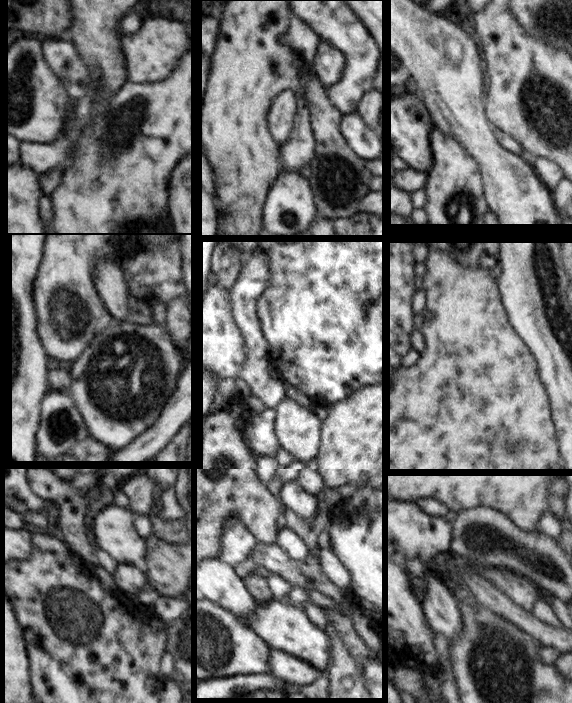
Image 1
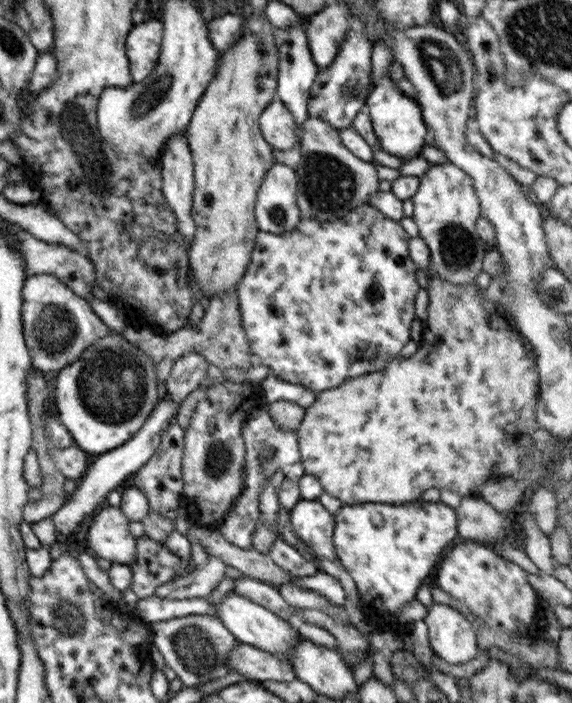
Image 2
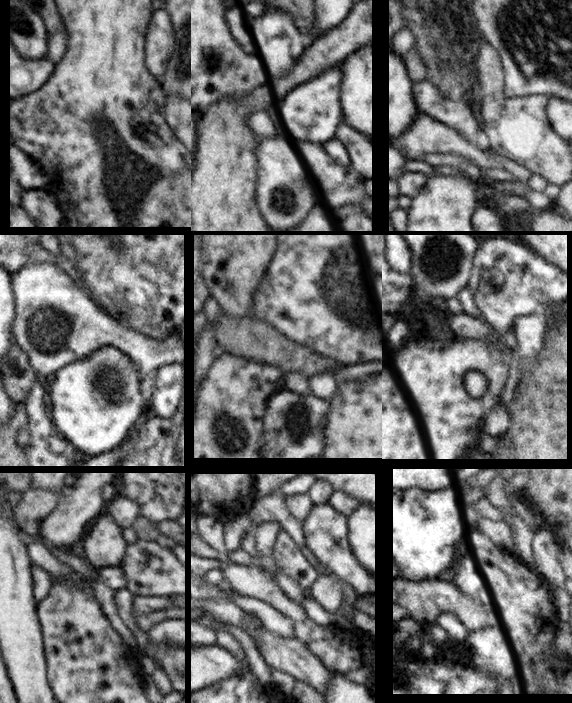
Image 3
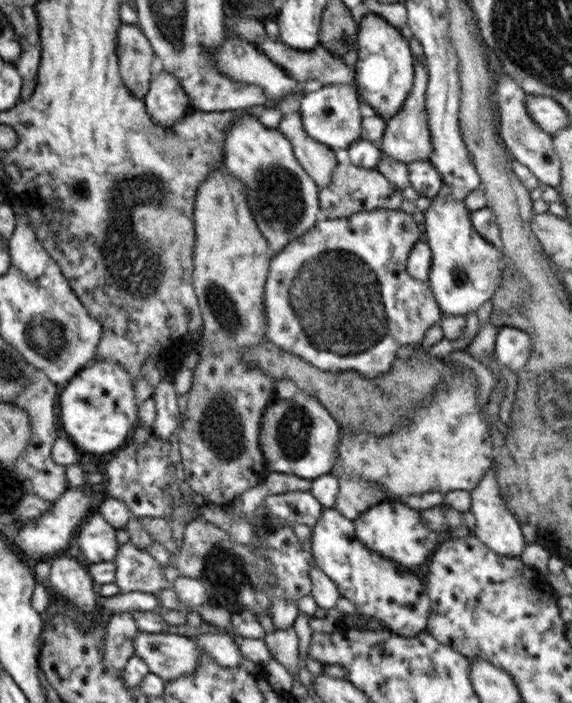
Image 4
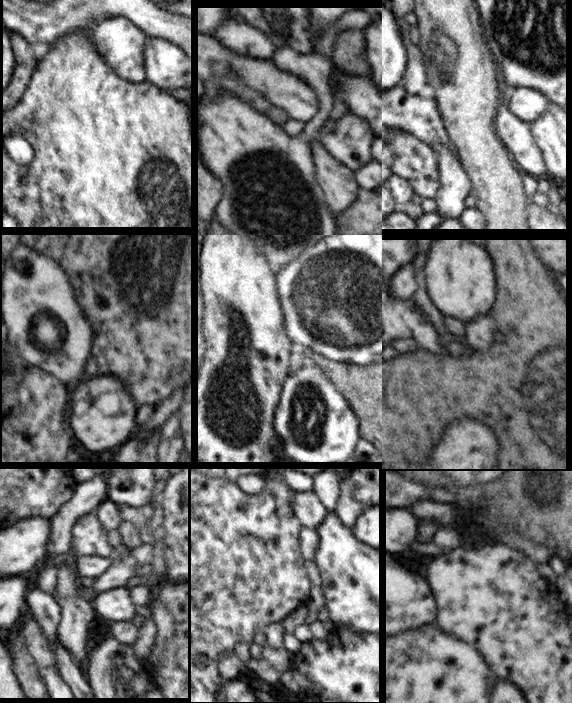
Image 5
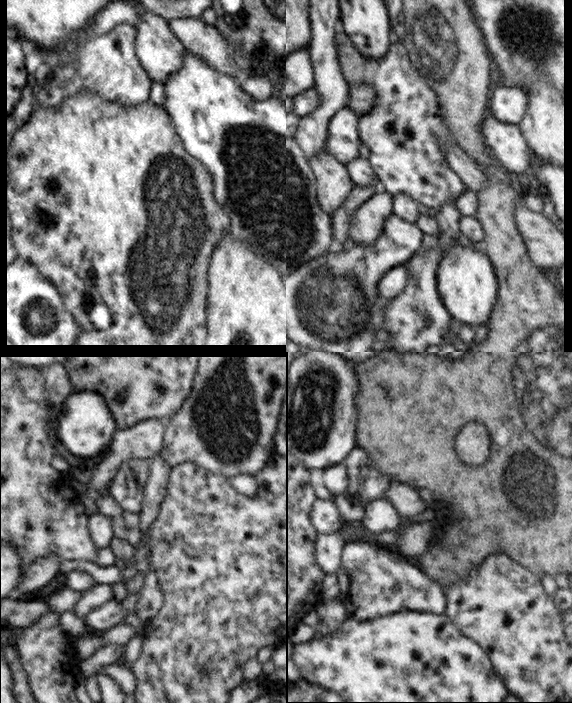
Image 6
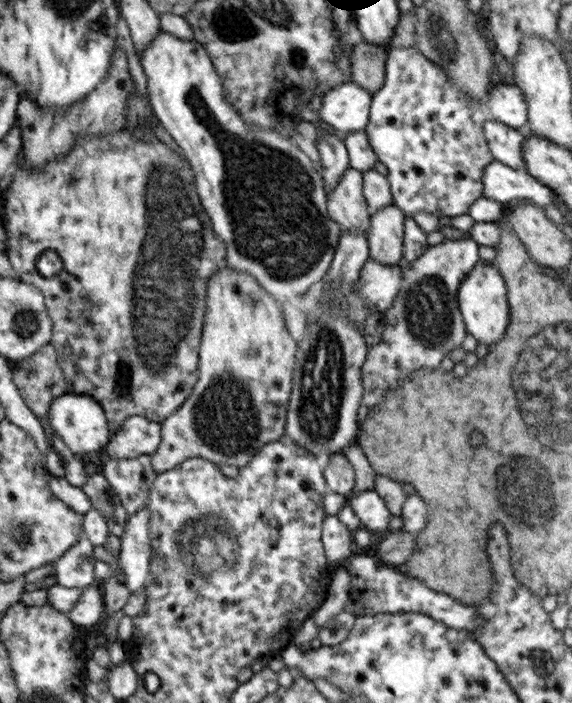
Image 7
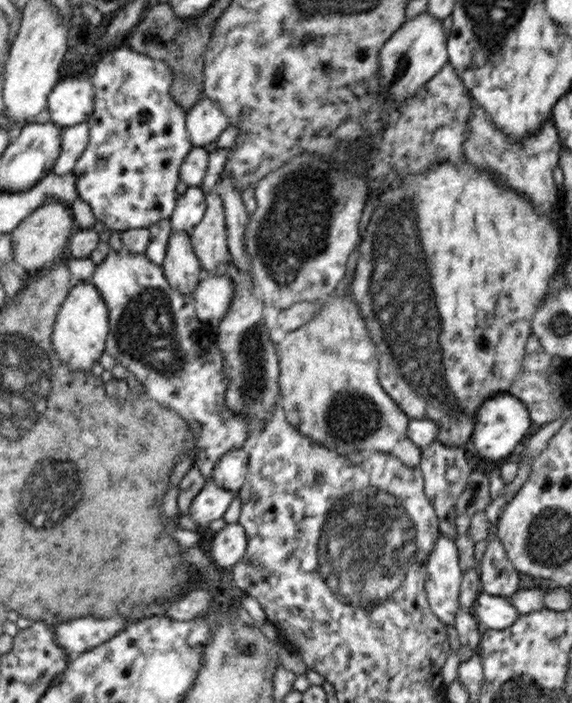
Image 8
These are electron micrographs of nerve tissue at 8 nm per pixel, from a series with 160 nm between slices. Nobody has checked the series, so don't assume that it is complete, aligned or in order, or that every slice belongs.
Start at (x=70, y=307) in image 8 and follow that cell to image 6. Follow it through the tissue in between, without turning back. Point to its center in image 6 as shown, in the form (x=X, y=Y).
(x=467, y=284)

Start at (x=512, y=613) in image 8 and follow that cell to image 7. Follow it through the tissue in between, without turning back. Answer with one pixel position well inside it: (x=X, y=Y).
(x=87, y=612)

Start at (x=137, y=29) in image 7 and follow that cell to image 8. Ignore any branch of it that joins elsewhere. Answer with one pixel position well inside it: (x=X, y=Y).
(x=440, y=0)

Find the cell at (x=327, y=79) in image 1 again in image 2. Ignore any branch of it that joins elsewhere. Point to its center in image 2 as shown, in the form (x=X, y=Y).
(x=326, y=31)

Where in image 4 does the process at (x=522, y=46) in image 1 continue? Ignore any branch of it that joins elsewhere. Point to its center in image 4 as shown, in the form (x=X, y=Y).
(x=527, y=144)

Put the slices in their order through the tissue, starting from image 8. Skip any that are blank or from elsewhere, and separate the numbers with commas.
8, 7, 6, 5, 4, 3, 2, 1

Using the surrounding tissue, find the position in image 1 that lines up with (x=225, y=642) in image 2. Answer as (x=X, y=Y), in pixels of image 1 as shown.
(x=231, y=637)

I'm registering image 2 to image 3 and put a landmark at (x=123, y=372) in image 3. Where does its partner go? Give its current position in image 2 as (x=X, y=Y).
(x=126, y=377)

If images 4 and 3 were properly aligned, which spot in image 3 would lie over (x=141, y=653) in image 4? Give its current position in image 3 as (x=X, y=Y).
(x=140, y=655)

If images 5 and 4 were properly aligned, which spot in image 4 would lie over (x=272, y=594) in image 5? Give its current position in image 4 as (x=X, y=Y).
(x=278, y=593)

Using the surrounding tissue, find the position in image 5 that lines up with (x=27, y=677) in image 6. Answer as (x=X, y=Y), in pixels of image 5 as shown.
(x=21, y=659)

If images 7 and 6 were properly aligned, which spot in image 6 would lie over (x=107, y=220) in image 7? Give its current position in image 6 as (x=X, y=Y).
(x=113, y=213)

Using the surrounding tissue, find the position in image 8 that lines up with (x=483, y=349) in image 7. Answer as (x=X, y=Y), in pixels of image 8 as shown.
(x=92, y=352)

